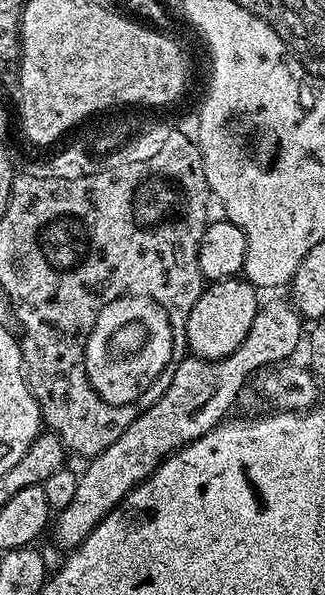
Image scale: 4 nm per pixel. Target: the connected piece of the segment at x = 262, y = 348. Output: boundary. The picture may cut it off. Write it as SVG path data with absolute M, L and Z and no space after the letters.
M288 300L269 301L260 306L251 319L251 331L247 339L231 355L223 359L208 361L202 357L186 355L182 357L171 387L107 451L92 458L89 465L79 473L79 487L75 499L56 514L51 525L51 534L65 551L72 551L95 531L99 522L107 516L134 487L145 481L160 467L162 461L177 449L190 445L195 439L207 435L230 416L229 408L237 401L241 388L264 365L275 365L290 360L293 352L303 345L303 318Z

